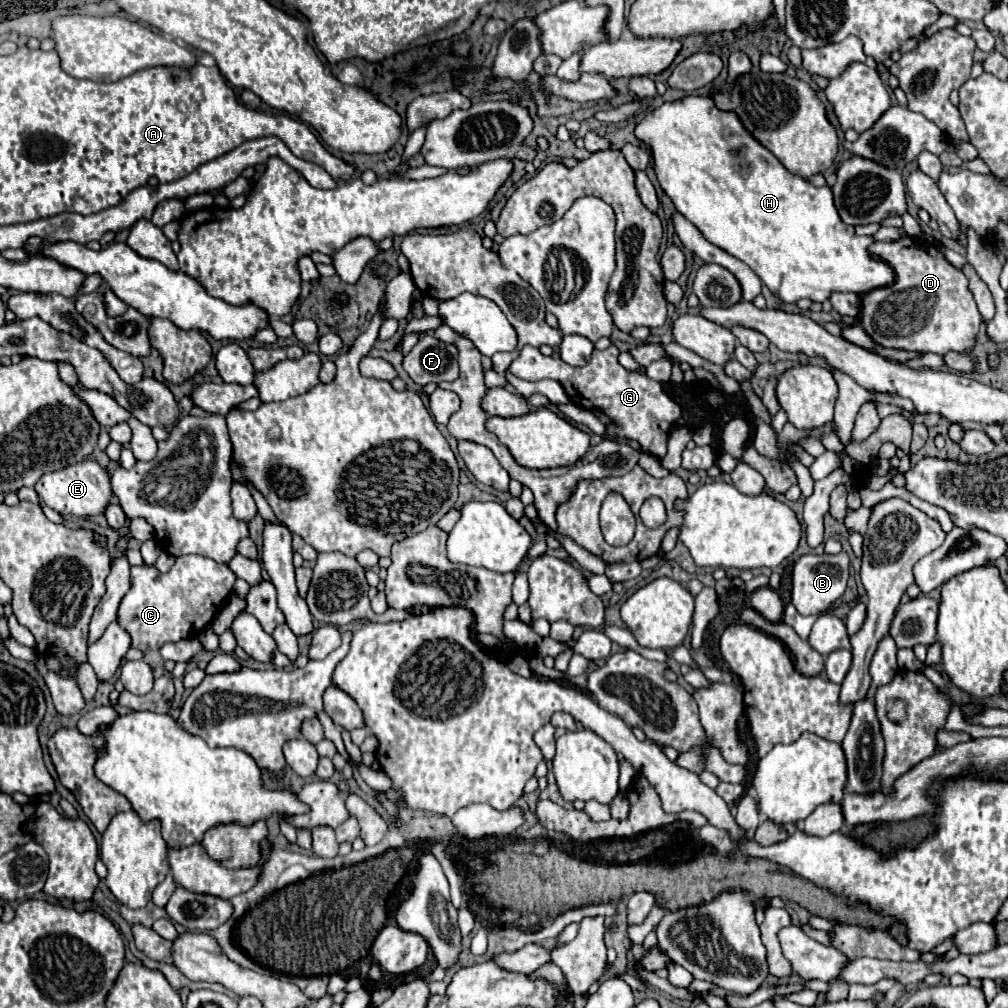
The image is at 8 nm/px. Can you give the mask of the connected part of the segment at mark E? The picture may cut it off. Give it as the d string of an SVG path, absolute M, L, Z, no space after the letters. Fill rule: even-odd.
M86 458L78 464L66 466L56 472L44 474L34 490L44 500L46 506L60 514L72 514L72 516L100 516L106 512L110 500L112 500L112 488L110 488L110 474L106 468L102 468L96 460Z

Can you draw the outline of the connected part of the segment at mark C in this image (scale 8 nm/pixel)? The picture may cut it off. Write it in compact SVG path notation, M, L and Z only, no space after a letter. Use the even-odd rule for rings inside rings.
M178 556L170 572L162 574L154 566L132 566L130 590L122 598L118 620L132 636L132 646L148 652L166 642L178 642L200 634L216 616L232 592L236 574L228 564L216 564L206 556Z

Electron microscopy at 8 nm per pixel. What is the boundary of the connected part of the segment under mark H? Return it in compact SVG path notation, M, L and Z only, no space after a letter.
M686 96L682 102L680 100L678 102L664 102L660 108L646 114L646 118L636 126L636 136L650 146L650 150L654 154L654 172L656 172L656 178L660 182L660 188L670 196L676 210L680 214L684 214L692 224L696 224L696 228L700 228L700 232L704 234L706 240L710 240L718 248L726 250L728 254L732 254L738 260L742 260L744 264L748 264L760 276L760 280L768 286L768 290L772 294L776 294L782 302L798 302L800 298L808 298L812 302L824 302L824 300L830 298L832 292L854 292L854 294L864 296L866 292L870 292L874 288L890 286L894 282L894 270L884 260L872 258L872 254L868 252L868 246L874 242L874 238L872 236L858 236L854 232L854 226L848 226L848 224L842 222L842 218L836 212L834 200L832 200L832 190L828 186L818 188L818 186L810 184L808 180L790 174L776 160L776 156L772 156L772 152L768 152L760 142L752 140L752 136L748 136L748 132L744 132L742 122L736 120L736 116L732 116L732 112L720 112L714 106L712 98L708 98L708 96Z

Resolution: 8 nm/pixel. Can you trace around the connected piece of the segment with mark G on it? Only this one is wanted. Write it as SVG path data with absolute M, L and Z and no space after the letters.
M612 344L606 350L594 350L592 360L586 366L574 368L560 358L544 356L534 346L524 346L518 354L518 358L510 364L510 372L522 380L556 380L566 390L570 402L584 410L602 410L612 422L606 424L606 436L608 440L628 438L636 440L640 444L640 450L646 454L656 456L658 460L666 454L666 442L668 434L672 430L672 424L680 418L680 406L662 390L662 384L648 378L642 372L630 372L620 366L618 362L620 350Z

